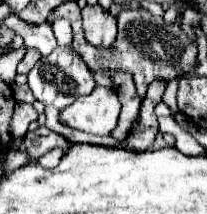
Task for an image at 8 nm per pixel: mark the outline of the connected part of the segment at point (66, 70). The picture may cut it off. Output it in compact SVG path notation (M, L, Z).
M57 46L53 50L53 54L43 56L29 72L29 88L31 88L33 96L39 102L43 102L45 106L53 104L55 108L63 110L71 102L75 102L79 96L91 94L91 90L95 88L95 80L93 80L93 72L85 66L81 56L75 54L75 50L71 46Z

